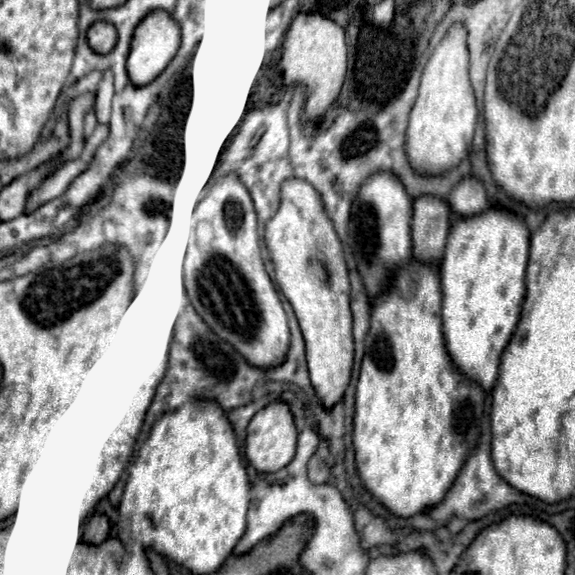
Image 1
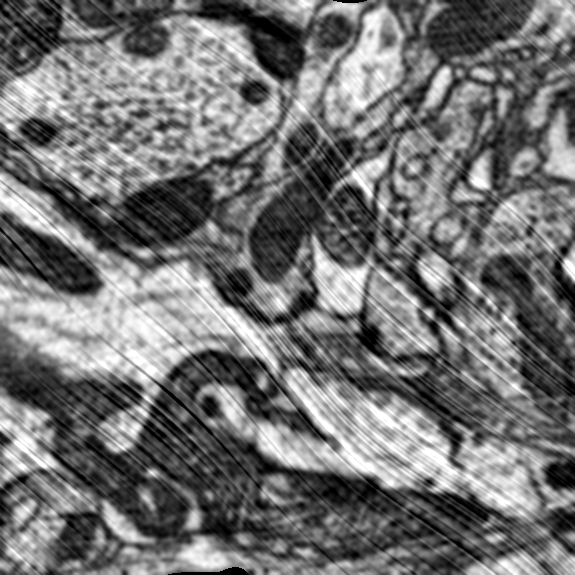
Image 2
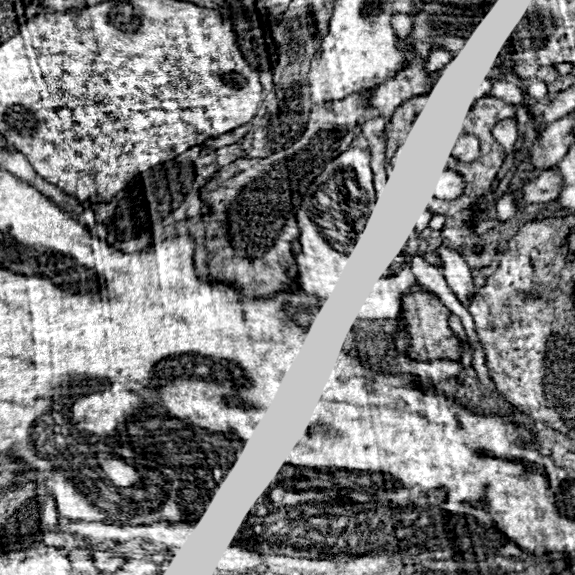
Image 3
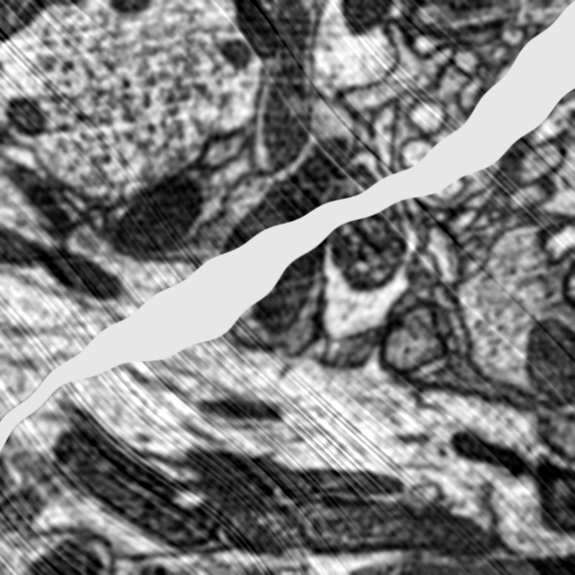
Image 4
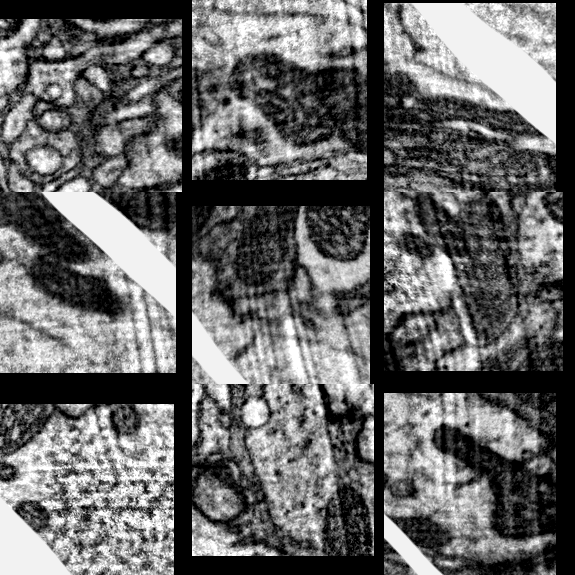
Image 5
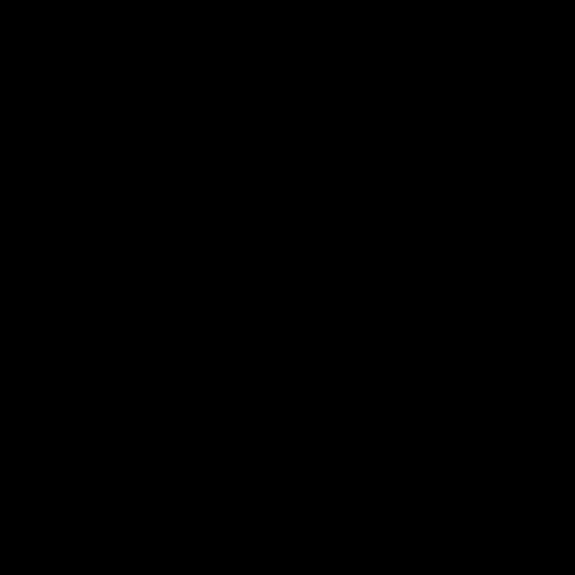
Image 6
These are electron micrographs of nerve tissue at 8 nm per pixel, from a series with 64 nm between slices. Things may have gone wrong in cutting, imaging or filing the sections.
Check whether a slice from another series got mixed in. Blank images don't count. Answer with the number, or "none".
1

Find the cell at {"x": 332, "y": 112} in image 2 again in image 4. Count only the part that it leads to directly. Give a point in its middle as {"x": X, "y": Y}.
{"x": 351, "y": 47}

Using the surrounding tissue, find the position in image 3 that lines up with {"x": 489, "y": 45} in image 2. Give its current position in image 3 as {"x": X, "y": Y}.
{"x": 516, "y": 61}

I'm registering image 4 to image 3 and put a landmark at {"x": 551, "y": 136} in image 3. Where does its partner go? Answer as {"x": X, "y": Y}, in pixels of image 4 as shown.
{"x": 552, "y": 148}

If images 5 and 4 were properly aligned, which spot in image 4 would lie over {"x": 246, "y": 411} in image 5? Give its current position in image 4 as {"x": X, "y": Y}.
{"x": 462, "y": 263}

